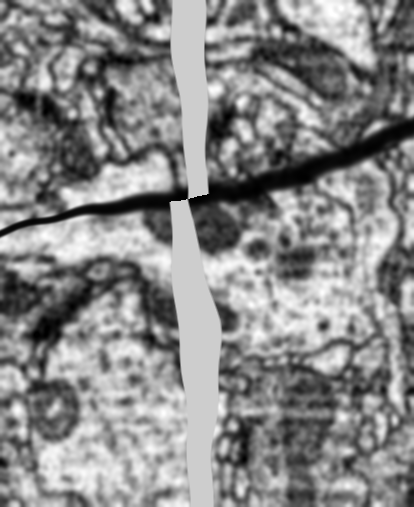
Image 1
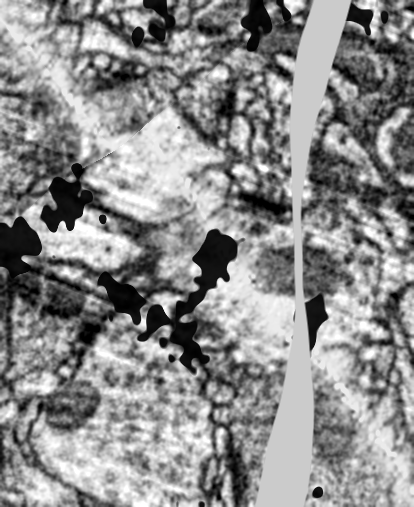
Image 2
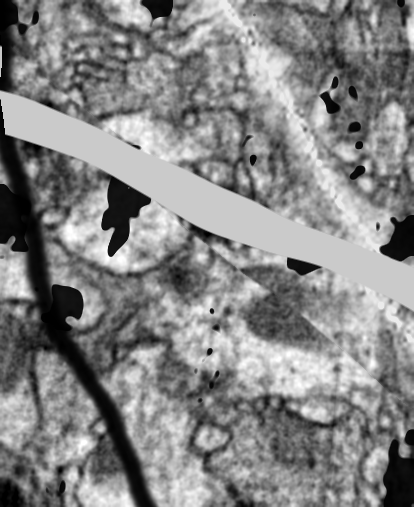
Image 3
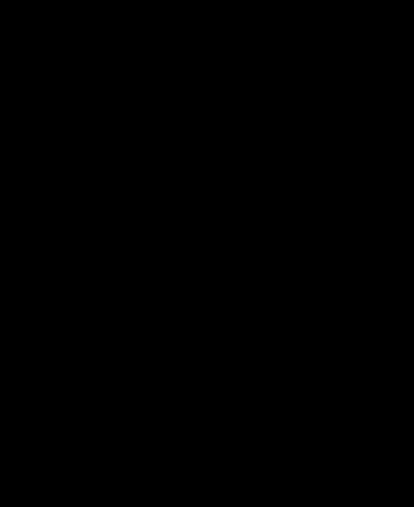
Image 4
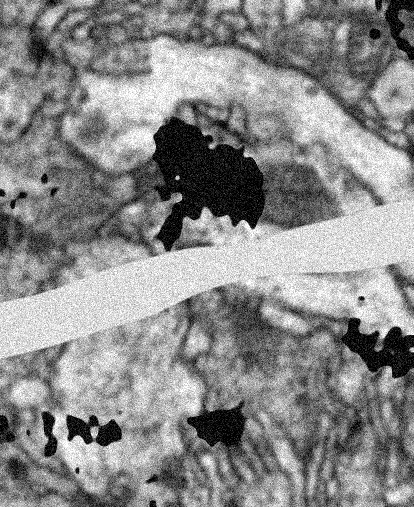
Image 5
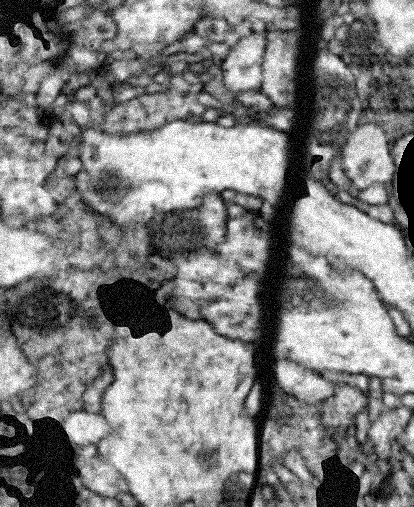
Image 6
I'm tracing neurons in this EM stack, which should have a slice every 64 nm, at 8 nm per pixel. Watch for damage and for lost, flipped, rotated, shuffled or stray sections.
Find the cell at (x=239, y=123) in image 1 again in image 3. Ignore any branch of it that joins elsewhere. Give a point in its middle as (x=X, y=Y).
(x=241, y=102)

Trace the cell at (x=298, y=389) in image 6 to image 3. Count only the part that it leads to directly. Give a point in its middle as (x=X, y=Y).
(x=324, y=412)

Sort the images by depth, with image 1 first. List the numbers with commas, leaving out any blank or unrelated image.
1, 2, 3, 5, 6

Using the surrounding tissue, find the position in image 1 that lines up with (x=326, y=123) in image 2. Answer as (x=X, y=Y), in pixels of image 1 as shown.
(x=297, y=135)

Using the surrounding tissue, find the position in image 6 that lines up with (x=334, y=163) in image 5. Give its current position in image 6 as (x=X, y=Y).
(x=312, y=245)

